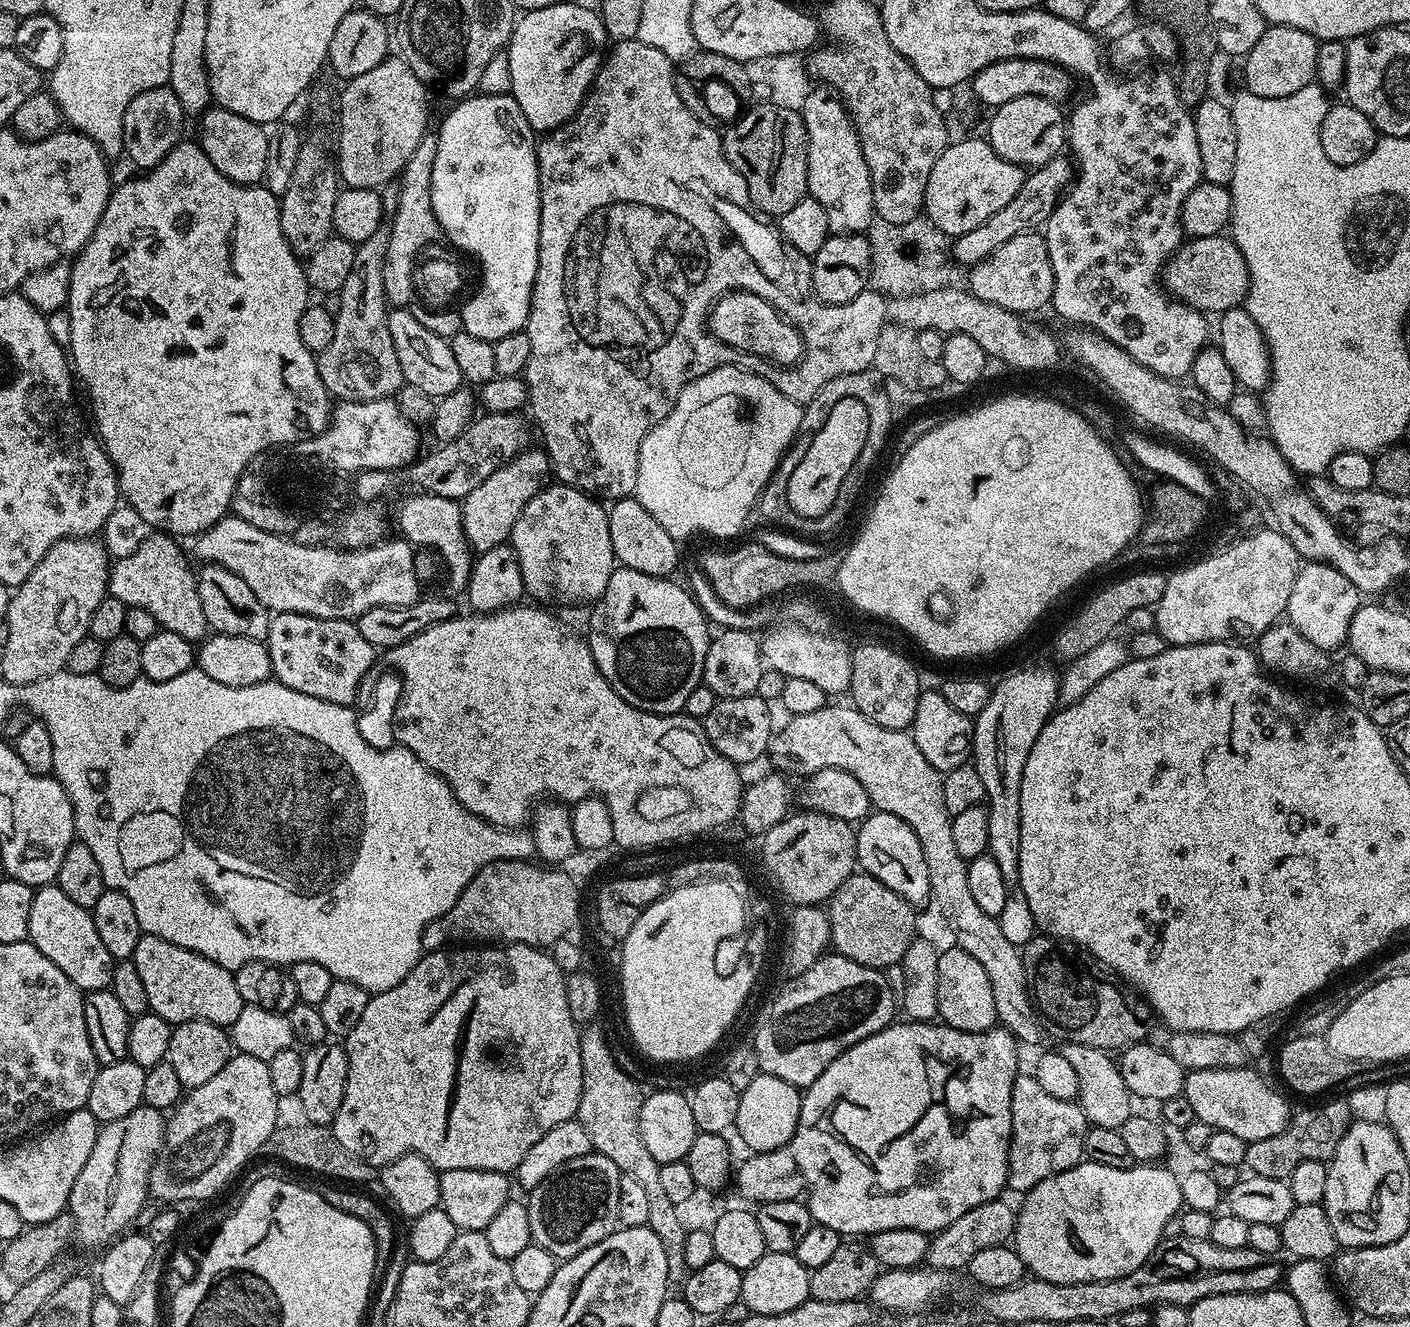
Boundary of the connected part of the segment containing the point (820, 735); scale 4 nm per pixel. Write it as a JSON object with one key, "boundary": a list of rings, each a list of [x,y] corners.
{"boundary":[[[840,702],[829,703],[827,708],[814,710],[814,714],[798,714],[791,717],[787,721],[789,724],[781,732],[779,729],[773,735],[771,744],[768,745],[766,756],[767,759],[772,759],[771,767],[792,778],[795,776],[807,778],[818,770],[827,768],[846,770],[846,774],[854,774],[854,778],[862,782],[875,811],[902,818],[902,822],[906,822],[906,826],[910,826],[922,842],[926,870],[930,870],[930,890],[932,891],[930,900],[933,905],[936,903],[941,918],[948,923],[948,928],[956,939],[953,940],[955,947],[966,950],[966,954],[971,954],[982,965],[982,970],[986,970],[986,978],[990,978],[990,990],[994,990],[997,1021],[1007,1028],[1011,1036],[1016,1037],[1021,1045],[1036,1044],[1040,1039],[1045,1039],[1045,1025],[1037,1016],[1032,1006],[1032,998],[1028,995],[1026,966],[1021,949],[1014,942],[1006,942],[1006,937],[1002,934],[1002,926],[998,926],[996,917],[986,914],[986,910],[980,909],[978,902],[974,902],[970,890],[968,861],[962,858],[962,854],[958,854],[952,831],[950,831],[953,813],[946,810],[946,797],[942,794],[944,785],[942,773],[934,766],[930,766],[930,762],[926,762],[926,757],[922,755],[922,750],[918,750],[911,731],[878,726],[878,722],[870,722],[870,718],[866,718],[866,714],[859,712],[855,706],[836,703]]]}

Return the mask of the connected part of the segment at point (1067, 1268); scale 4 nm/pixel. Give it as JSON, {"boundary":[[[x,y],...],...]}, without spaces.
{"boundary":[[[1081,1162],[1070,1170],[1062,1170],[1062,1174],[1038,1182],[1038,1186],[1023,1197],[1024,1205],[1019,1206],[1016,1213],[1014,1247],[1025,1269],[1035,1279],[1055,1284],[1122,1278],[1138,1270],[1138,1266],[1142,1266],[1142,1262],[1146,1262],[1160,1241],[1165,1239],[1168,1223],[1177,1219],[1184,1203],[1180,1178],[1175,1177],[1167,1166],[1156,1167],[1160,1166],[1098,1168]]]}

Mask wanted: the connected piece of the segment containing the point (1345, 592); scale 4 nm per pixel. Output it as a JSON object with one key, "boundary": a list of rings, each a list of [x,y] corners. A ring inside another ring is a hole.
{"boundary":[[[1315,562],[1301,563],[1294,578],[1294,590],[1290,590],[1290,602],[1286,613],[1287,623],[1295,627],[1303,638],[1325,653],[1343,645],[1348,638],[1350,622],[1362,603],[1362,593],[1357,590],[1334,566]]]}

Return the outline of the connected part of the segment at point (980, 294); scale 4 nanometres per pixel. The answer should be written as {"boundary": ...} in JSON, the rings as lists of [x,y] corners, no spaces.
{"boundary":[[[1039,231],[1023,232],[1010,242],[998,246],[994,254],[990,254],[982,262],[971,265],[967,287],[982,302],[990,302],[994,306],[1002,306],[1011,312],[1032,314],[1039,308],[1047,309],[1052,303],[1054,294],[1054,266],[1050,266],[1050,254],[1046,250],[1046,242]]]}

